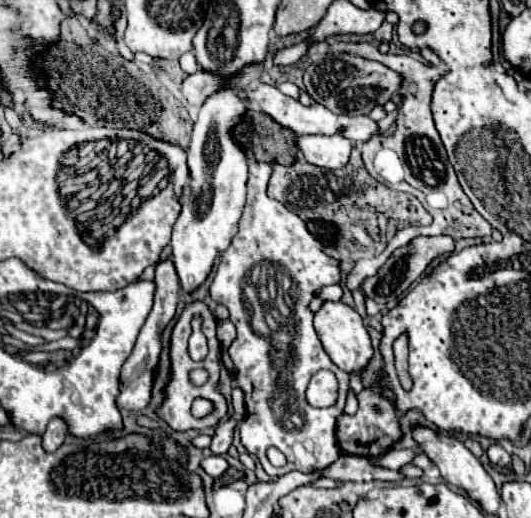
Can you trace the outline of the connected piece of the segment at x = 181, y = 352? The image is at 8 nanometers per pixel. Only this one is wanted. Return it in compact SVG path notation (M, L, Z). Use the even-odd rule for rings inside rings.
M193 301L193 303L189 303L189 305L183 309L181 317L177 319L177 323L175 323L175 327L173 327L173 331L171 331L171 341L169 341L171 381L169 381L169 385L165 387L165 399L163 399L161 407L159 407L155 413L157 413L157 417L161 417L173 431L189 431L189 429L215 427L215 425L227 415L227 409L229 409L229 407L227 407L227 401L225 401L225 397L219 393L221 347L219 347L219 341L217 341L215 331L217 331L217 319L215 319L215 315L213 315L213 311L211 311L203 301ZM195 313L201 313L201 317L203 317L203 333L205 333L205 337L207 337L207 341L209 341L209 355L207 355L203 361L199 361L199 363L195 363L195 361L189 357L189 353L187 353L187 341L189 341L189 337L191 337L191 317L193 317ZM199 367L207 369L209 375L211 375L209 381L207 381L203 387L195 387L195 385L189 381L189 371L191 371L191 369L199 369ZM195 397L205 397L205 399L213 401L213 403L215 403L215 413L211 413L211 415L205 417L205 419L195 419L195 417L191 415L191 411L189 411L189 407L191 407L191 403L193 403Z

